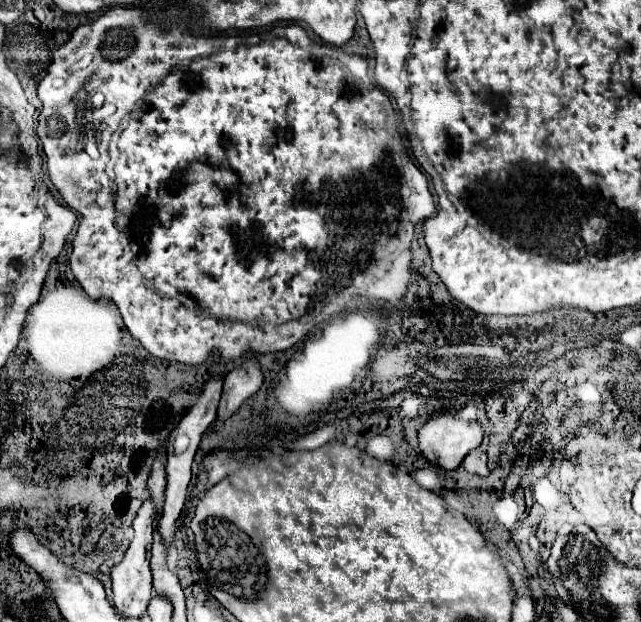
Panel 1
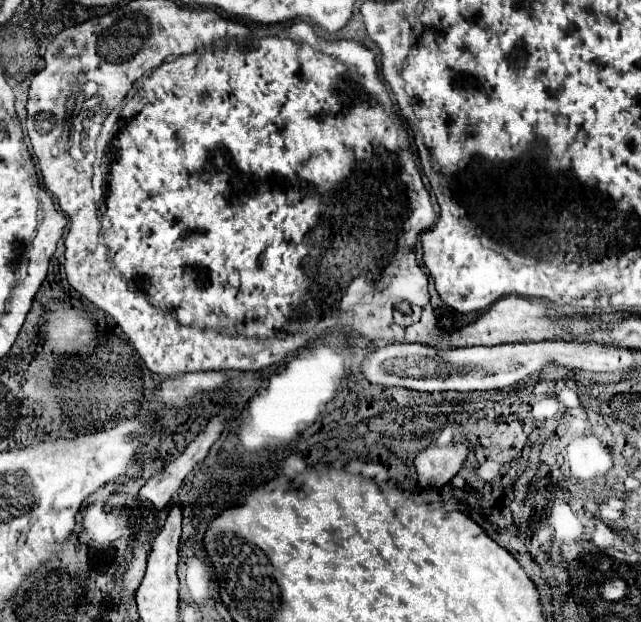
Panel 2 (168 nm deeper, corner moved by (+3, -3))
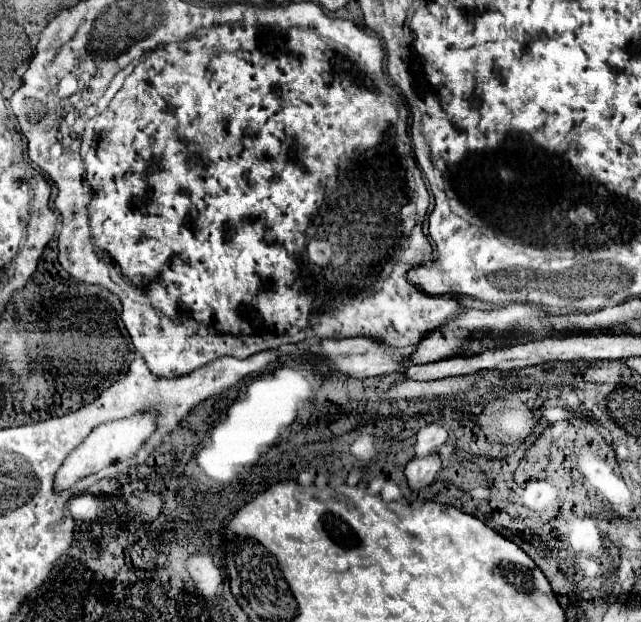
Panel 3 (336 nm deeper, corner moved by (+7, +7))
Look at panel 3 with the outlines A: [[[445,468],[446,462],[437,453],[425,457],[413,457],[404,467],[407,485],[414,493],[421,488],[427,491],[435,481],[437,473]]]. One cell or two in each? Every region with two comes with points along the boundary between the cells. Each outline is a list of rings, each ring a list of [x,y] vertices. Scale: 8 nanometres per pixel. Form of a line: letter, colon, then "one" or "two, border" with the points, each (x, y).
A: one

